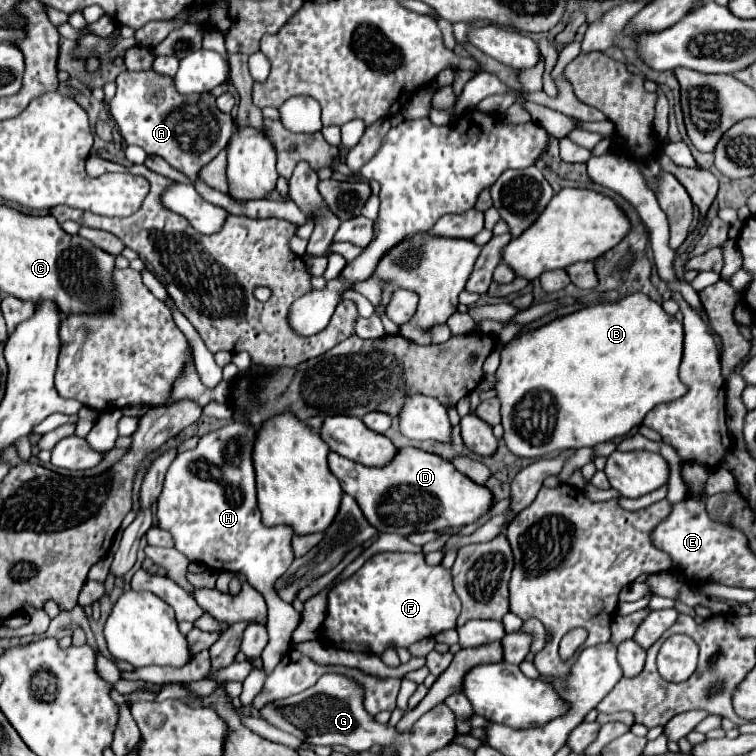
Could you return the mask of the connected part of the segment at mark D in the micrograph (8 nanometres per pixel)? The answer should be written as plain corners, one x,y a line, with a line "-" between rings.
413,446
397,450
395,458
383,468
361,466
329,452
329,470
339,478
345,494
357,500
367,522
379,532
401,536
429,530
447,532
475,522
493,502
493,496
485,486
479,486
457,472
449,460

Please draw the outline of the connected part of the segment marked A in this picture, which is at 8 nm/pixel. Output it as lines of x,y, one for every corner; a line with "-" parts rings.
123,70
117,76
117,94
109,102
109,112
111,118
117,122
121,136
127,144
135,144
143,148
147,154
155,154
165,162
169,162
175,170
179,170
193,182
195,190
203,198
207,198
207,202
227,210
229,214
251,216
251,218
279,216
279,218
287,218
287,222
295,222
295,226
307,222
305,214
291,200
289,202
275,202
275,200
235,202
231,200
231,196
221,194
199,180
201,168
209,164
229,144
233,132
233,116
217,108
213,94
209,92
179,94
171,76
163,76
153,70
139,70
139,72

